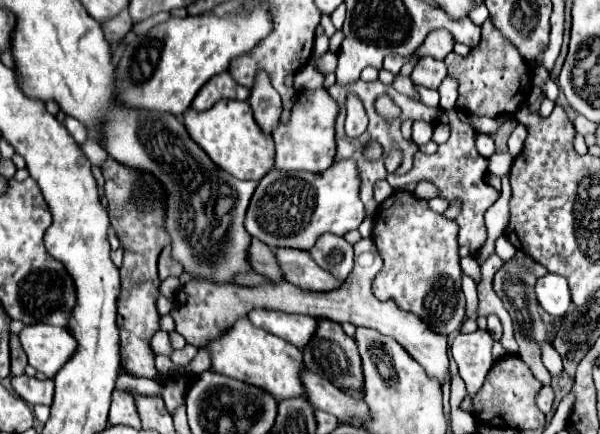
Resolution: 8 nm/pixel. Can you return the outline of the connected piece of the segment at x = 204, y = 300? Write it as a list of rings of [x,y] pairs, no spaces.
[[[362,239],[354,245],[354,269],[346,279],[346,285],[340,291],[330,293],[316,293],[300,289],[288,281],[282,283],[262,283],[258,287],[242,287],[242,285],[212,285],[206,281],[190,281],[182,285],[174,295],[174,309],[170,311],[176,331],[186,339],[186,343],[194,347],[204,347],[220,335],[224,335],[242,315],[248,315],[256,307],[268,307],[274,311],[296,313],[296,315],[310,315],[316,319],[332,319],[336,323],[352,323],[356,327],[372,327],[384,335],[394,337],[426,371],[428,375],[436,377],[440,383],[448,373],[448,337],[430,329],[418,315],[398,309],[392,303],[382,303],[372,295],[372,279],[378,275],[382,267],[382,259],[376,251],[372,239]]]

